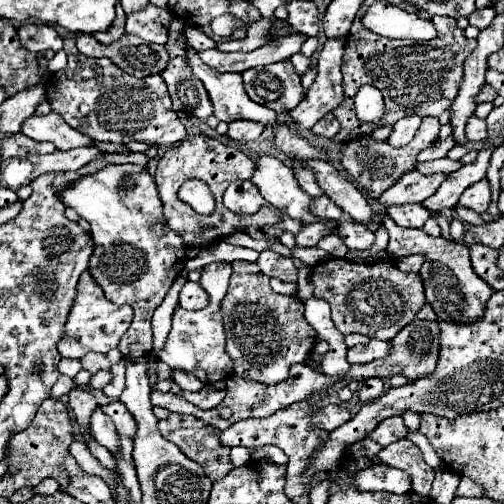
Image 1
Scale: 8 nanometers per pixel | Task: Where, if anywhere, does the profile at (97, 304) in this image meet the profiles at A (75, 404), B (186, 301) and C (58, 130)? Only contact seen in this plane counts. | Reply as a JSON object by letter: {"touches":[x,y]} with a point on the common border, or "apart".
{"A":"apart","B":"apart","C":"apart"}

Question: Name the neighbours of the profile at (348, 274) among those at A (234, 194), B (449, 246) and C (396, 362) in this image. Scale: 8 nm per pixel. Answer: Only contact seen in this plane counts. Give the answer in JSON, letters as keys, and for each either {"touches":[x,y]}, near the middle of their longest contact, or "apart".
{"A":"apart","B":{"touches":[422,287]},"C":{"touches":[402,329]}}

